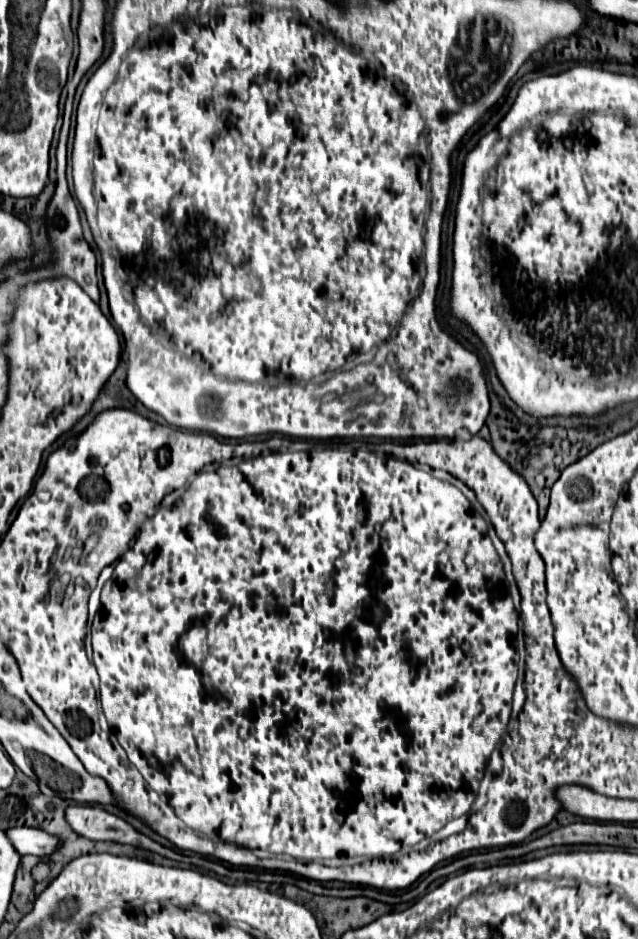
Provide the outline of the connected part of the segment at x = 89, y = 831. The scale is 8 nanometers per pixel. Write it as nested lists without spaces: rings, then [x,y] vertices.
[[[86,804],[68,806],[66,820],[80,836],[86,836],[90,840],[110,840],[148,850],[148,836],[140,834],[126,820],[106,812],[100,806]]]

